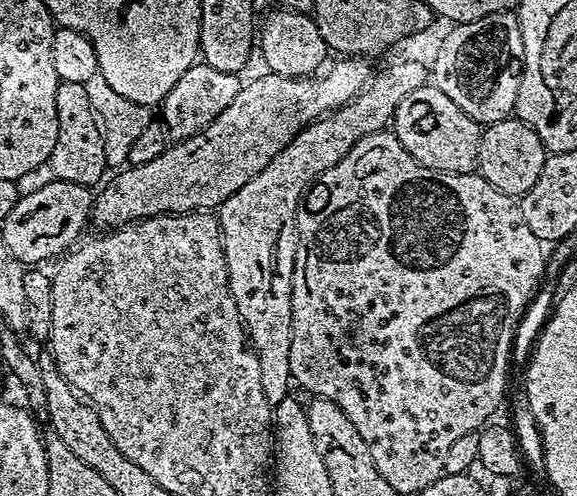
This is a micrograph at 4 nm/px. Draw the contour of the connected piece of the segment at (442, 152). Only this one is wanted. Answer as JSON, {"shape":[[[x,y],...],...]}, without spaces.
{"shape":[[[427,86],[412,90],[396,110],[392,131],[398,140],[424,166],[437,172],[472,172],[478,166],[478,151],[483,125],[478,124],[448,94],[438,88]]]}

